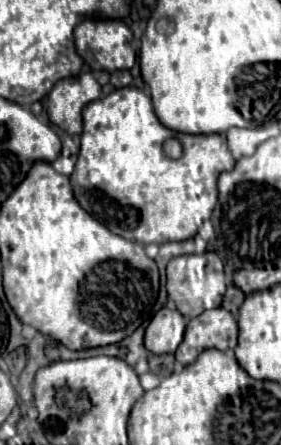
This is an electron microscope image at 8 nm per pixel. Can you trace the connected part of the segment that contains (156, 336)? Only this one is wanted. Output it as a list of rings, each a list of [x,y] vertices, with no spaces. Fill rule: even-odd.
[[[161,308],[145,330],[145,348],[153,354],[175,352],[183,340],[185,322],[175,308]]]

